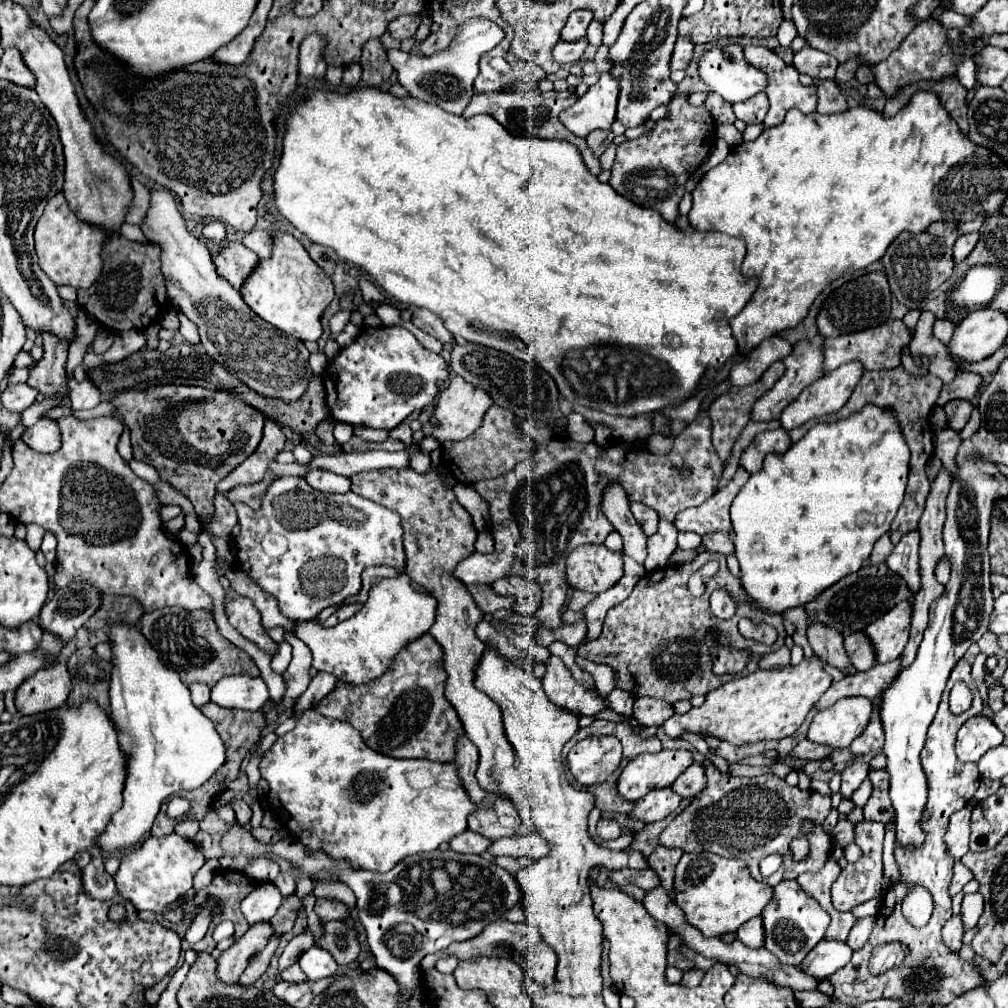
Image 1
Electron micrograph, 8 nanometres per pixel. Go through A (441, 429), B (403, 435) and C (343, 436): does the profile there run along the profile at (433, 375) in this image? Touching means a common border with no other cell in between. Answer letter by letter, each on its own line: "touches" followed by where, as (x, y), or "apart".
A: touches (436, 397)
B: touches (400, 423)
C: touches (347, 423)

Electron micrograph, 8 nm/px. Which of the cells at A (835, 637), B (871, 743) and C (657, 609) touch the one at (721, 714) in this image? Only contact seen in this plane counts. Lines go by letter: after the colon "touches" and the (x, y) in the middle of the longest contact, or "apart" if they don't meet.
A: touches (822, 658)
B: apart
C: touches (719, 686)

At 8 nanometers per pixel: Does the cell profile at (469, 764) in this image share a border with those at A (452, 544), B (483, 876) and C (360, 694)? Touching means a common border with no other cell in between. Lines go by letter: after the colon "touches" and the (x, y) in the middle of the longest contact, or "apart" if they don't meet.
A: touches (477, 762)
B: apart
C: touches (455, 747)

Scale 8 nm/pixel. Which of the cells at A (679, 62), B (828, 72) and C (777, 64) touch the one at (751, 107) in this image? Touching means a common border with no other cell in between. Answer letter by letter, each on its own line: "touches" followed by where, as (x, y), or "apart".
A: apart
B: apart
C: touches (767, 106)

